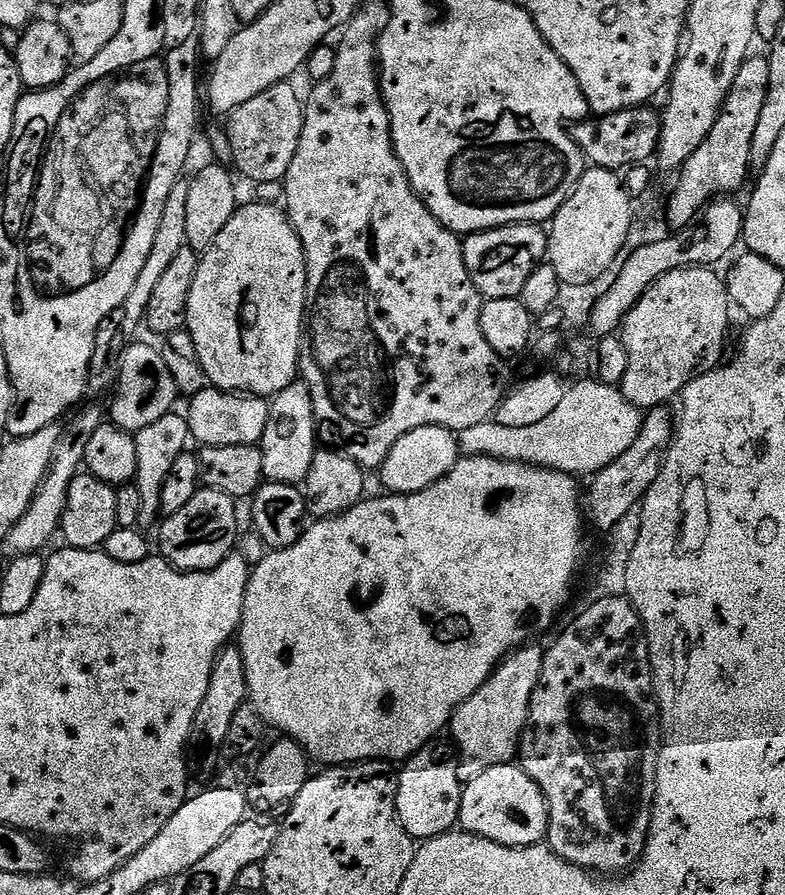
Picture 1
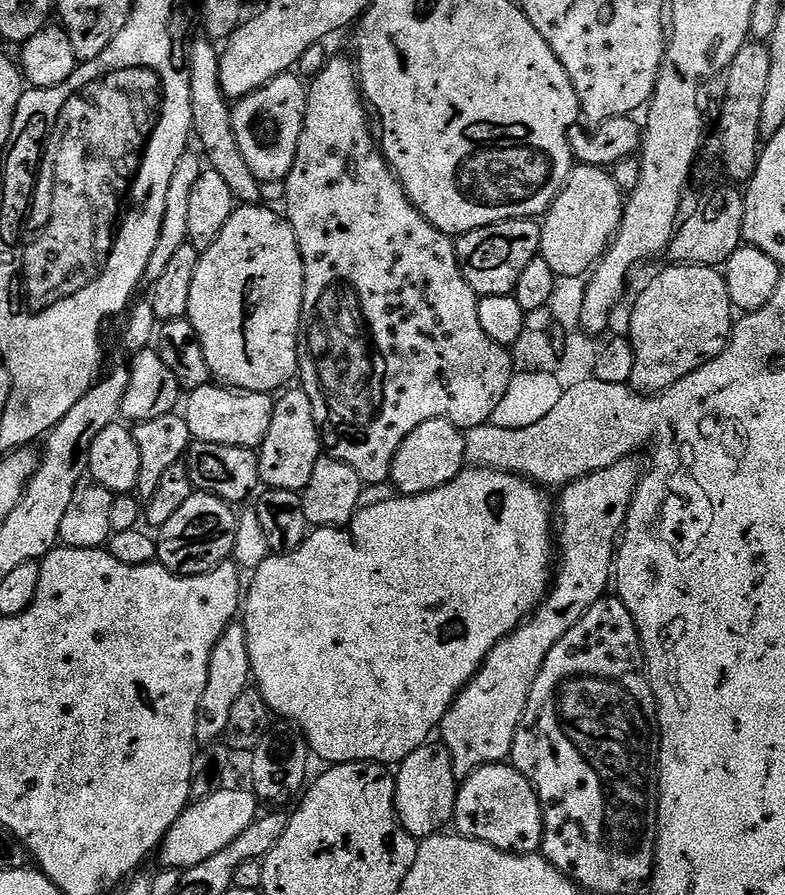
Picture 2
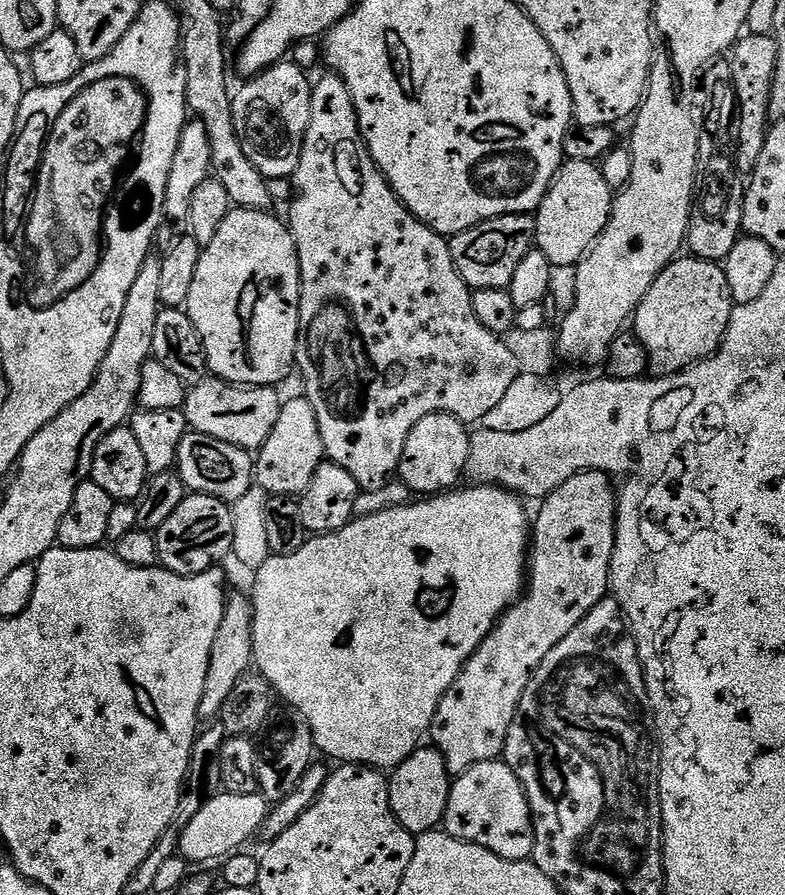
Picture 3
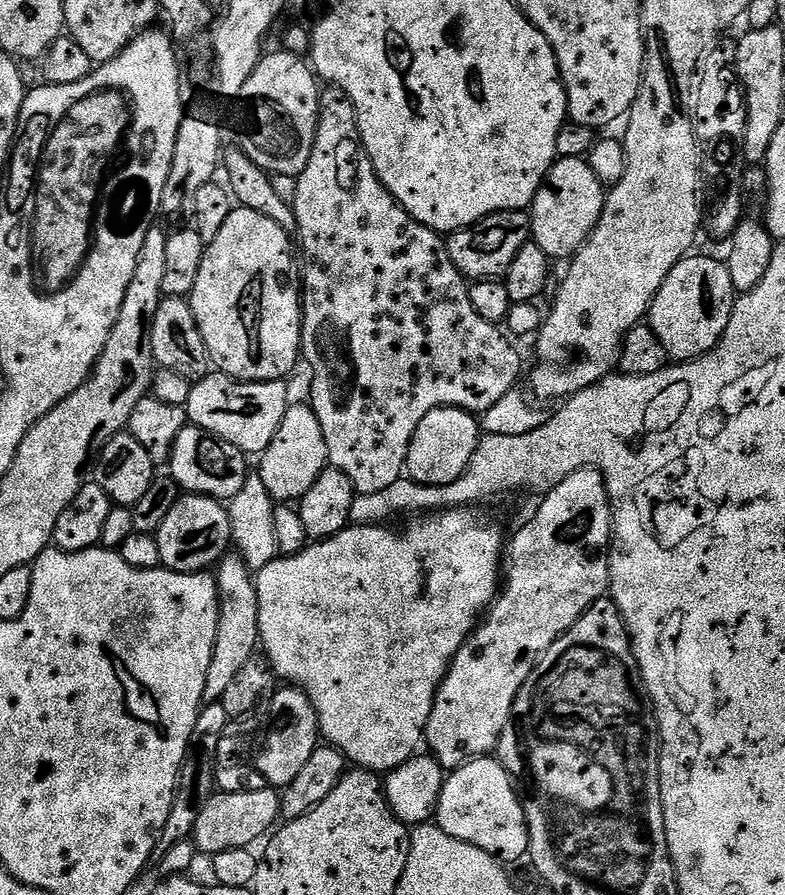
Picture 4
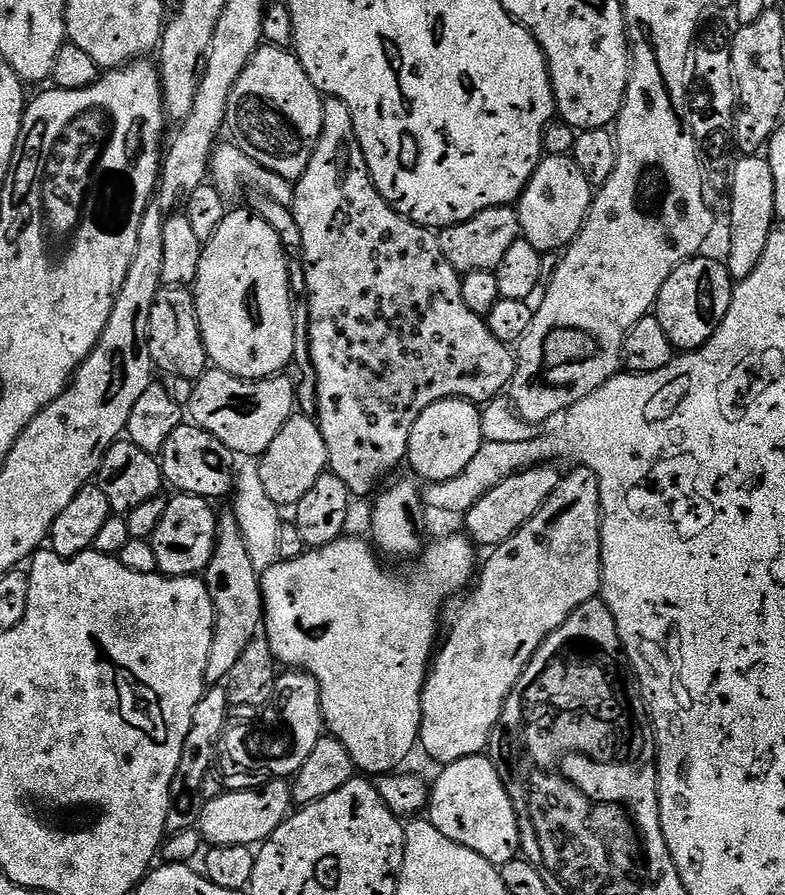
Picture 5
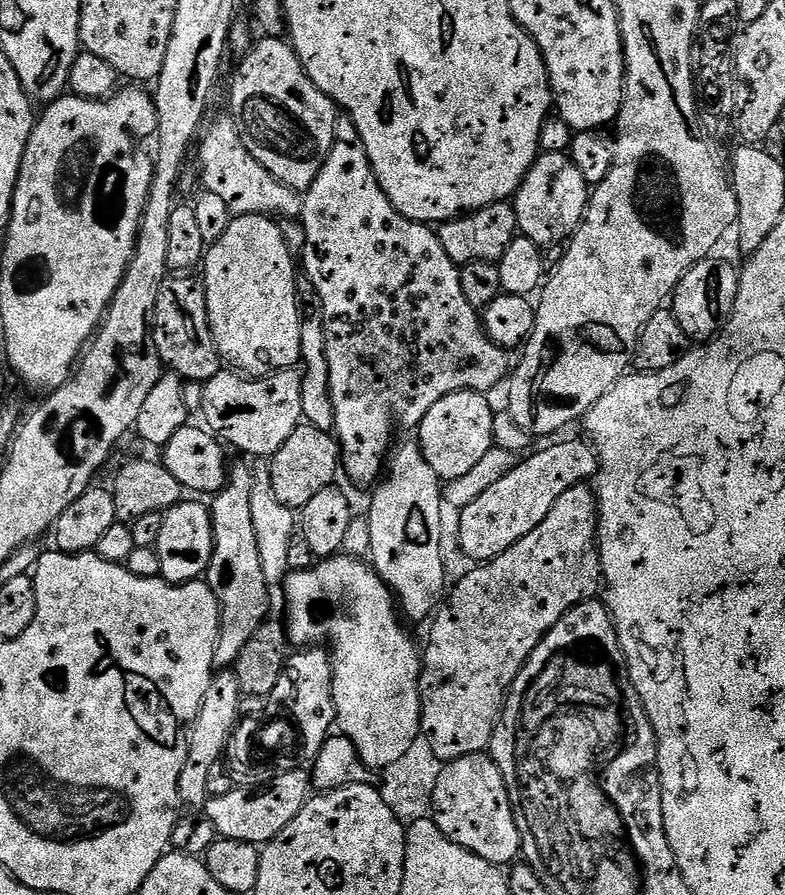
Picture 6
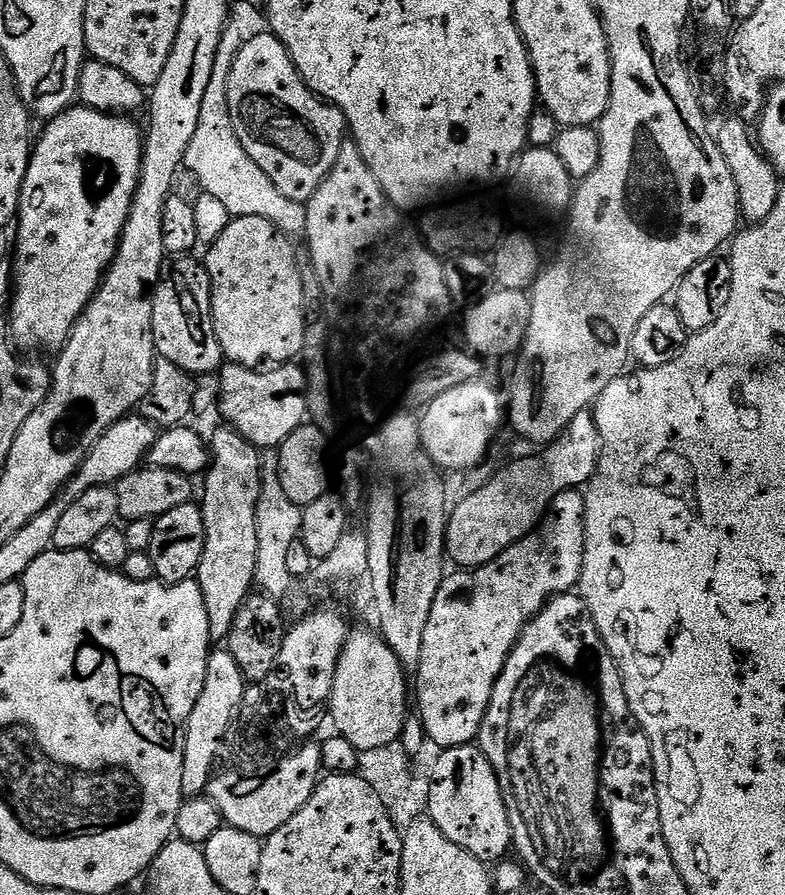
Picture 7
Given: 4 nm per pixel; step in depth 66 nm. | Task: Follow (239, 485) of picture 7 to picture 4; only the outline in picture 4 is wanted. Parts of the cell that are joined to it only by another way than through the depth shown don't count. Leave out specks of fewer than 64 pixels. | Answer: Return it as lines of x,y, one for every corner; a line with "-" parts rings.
228,554
220,561
214,575
216,577
216,593
220,603
220,613
218,614
218,630
214,638
214,650
210,658
210,670
206,670
204,704
215,704
220,701
222,694
226,694
226,690
230,687
230,681
242,671
242,666
246,666
246,662
250,662
250,658
257,651
260,644
258,594
256,593
256,581
250,575
249,568
239,555

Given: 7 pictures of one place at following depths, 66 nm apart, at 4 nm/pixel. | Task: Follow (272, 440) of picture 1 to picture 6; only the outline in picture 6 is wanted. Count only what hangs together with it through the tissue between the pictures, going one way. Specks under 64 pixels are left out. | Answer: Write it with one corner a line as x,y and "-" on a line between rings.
304,422
286,438
286,442
271,457
272,492
275,500
293,510
302,510
318,490
333,487
332,480
338,476
342,464
340,445
331,431
316,429
314,425

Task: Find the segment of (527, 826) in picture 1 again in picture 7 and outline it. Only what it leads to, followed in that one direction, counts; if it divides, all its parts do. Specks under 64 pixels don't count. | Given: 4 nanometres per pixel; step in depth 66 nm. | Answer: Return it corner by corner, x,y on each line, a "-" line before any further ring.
472,744
446,748
439,755
436,765
432,768
432,774
430,773
427,815
438,826
438,830
442,830
442,834
446,834
446,838
450,838
450,842
454,842
454,846
474,854
474,858
478,858
486,866
503,861
507,857
504,855
508,851
511,853
514,845
510,818
504,805
504,795
500,789
494,766
490,766
486,754

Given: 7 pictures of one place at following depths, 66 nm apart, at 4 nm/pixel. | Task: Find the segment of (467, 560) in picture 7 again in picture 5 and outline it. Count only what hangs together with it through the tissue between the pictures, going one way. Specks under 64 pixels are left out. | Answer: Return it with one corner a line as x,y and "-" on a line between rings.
528,466
523,472
516,472
478,498
478,502
474,502
462,520
468,527
466,532
473,545
485,544
485,549
491,550
509,540
518,529
526,526
526,522
530,522
530,518
534,518
534,514
538,514
538,510
558,486
561,475
561,469
556,469
556,466

